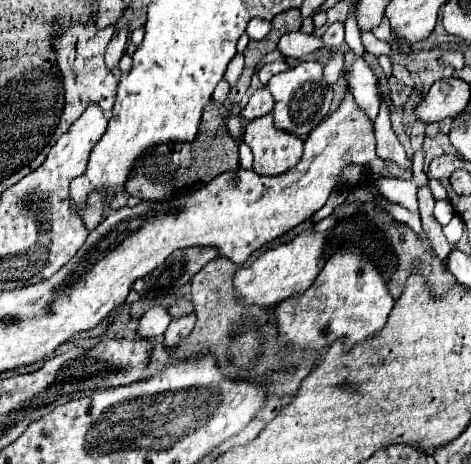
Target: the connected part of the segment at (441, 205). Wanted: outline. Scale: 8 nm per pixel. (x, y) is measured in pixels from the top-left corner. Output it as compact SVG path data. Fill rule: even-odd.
M437 200L435 202L435 218L441 226L449 224L451 218L453 218L453 210L451 210L451 204L447 200Z

